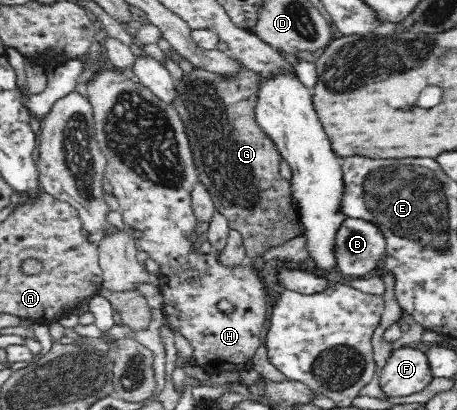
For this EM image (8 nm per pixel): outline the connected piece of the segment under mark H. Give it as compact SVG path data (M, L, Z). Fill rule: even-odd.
M110 61L102 62L101 67L99 67L97 71L93 72L91 79L87 82L86 94L88 100L92 103L95 137L98 146L100 147L100 151L102 151L102 154L106 159L105 169L103 170L105 174L104 178L112 187L112 196L116 198L120 208L122 209L124 223L129 227L140 230L144 233L143 239L140 241L134 240L134 243L137 244L139 251L144 250L145 252L148 252L149 257L154 259L154 261L160 265L160 272L157 277L159 278L159 289L163 294L163 307L161 310L166 317L167 326L173 331L180 331L180 333L182 333L182 335L191 342L194 348L192 362L198 366L202 366L208 372L217 373L221 370L246 370L251 366L256 348L262 344L262 326L264 326L264 322L266 322L266 314L270 314L269 304L272 300L266 300L266 295L264 295L266 294L266 291L264 291L264 287L262 287L262 281L260 281L260 278L254 269L250 270L246 268L250 265L247 264L247 261L238 267L225 268L218 264L218 256L220 255L216 252L212 252L208 255L201 255L198 254L198 251L191 251L193 243L188 243L186 238L191 234L194 226L196 225L196 217L194 217L194 209L192 209L191 193L198 180L196 169L194 168L194 161L192 160L190 145L180 115L177 114L176 109L170 103L158 98L152 90L150 90L146 85L143 85L140 81L135 82L132 78L128 78L128 76L126 76L126 74L124 74L124 72L122 72L118 67L114 67L113 70L108 69L108 67L104 67L110 63ZM232 296L236 296L238 300L233 301ZM222 300L228 300L237 308L232 310L230 313L222 311L222 309L218 307L218 304L220 304Z

